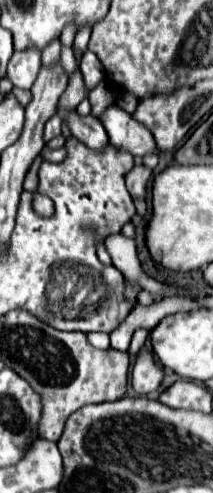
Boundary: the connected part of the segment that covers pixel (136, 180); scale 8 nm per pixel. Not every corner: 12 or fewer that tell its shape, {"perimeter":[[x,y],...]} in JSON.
{"perimeter":[[134,166],[126,186],[134,200],[146,198],[146,184],[152,172]]}

